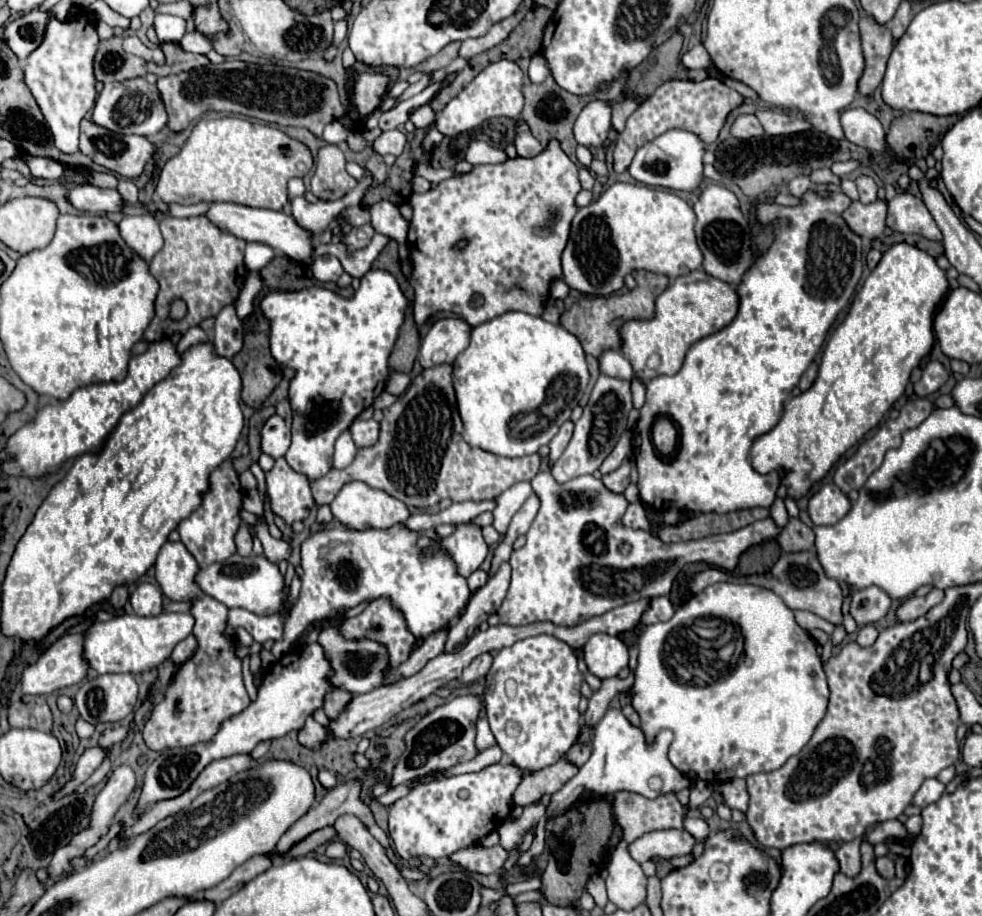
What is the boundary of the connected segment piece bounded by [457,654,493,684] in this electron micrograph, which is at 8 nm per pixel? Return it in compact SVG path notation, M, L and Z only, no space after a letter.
M481 654L481 656L477 656L477 658L461 672L461 676L459 676L457 680L459 680L461 684L471 684L471 682L477 682L477 680L485 678L485 674L489 672L491 662L493 662L491 654Z

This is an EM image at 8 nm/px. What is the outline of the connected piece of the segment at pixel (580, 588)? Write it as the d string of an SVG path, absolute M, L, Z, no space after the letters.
M539 472L531 480L531 486L541 498L541 508L527 532L527 544L513 550L509 558L511 584L501 608L487 620L491 626L525 626L545 620L555 626L577 626L627 602L667 596L685 564L705 562L713 568L733 572L747 548L775 540L781 532L771 518L765 518L729 534L663 544L647 530L625 528L621 514L627 500L605 490L603 482L595 476L569 480L569 486L577 486L577 496L557 496L561 486L553 482L549 472Z

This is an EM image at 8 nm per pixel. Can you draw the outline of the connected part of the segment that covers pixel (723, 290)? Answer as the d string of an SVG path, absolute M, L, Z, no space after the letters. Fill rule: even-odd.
M705 270L689 272L687 276L679 276L675 282L671 282L671 286L657 298L655 316L651 320L629 320L623 324L621 354L631 362L635 376L641 380L651 380L659 374L671 376L679 372L689 346L725 328L737 316L737 310L739 294L727 282L709 276ZM651 354L661 356L661 366L657 370L649 370L645 366L645 360Z

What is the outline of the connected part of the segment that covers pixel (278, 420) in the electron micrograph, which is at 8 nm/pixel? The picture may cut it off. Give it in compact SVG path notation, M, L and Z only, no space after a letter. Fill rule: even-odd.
M271 416L261 432L261 450L273 458L283 456L289 450L291 444L291 432L285 426L281 416Z

